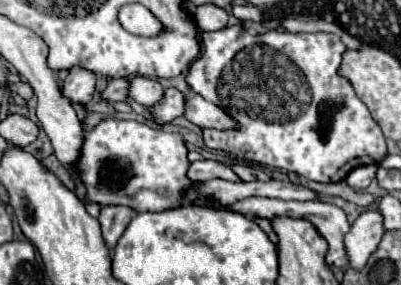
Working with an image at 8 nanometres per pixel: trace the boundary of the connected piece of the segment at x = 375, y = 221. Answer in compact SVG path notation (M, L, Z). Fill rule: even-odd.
M367 209L357 217L357 221L351 225L351 231L345 235L349 265L353 265L353 269L361 269L361 265L365 265L373 249L377 249L383 233L385 227L381 211Z

